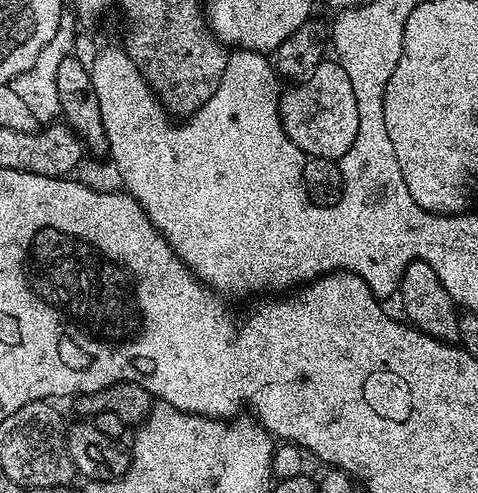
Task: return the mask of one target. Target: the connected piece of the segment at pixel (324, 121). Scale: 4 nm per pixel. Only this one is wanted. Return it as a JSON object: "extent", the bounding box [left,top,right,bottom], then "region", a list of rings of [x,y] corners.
{"extent":[280,59,358,161],"region":[[[325,59],[317,67],[318,74],[310,73],[280,98],[280,121],[284,132],[297,144],[305,157],[321,156],[339,161],[350,150],[358,134],[358,106],[354,102],[354,86],[346,78],[346,70],[335,59]]]}

